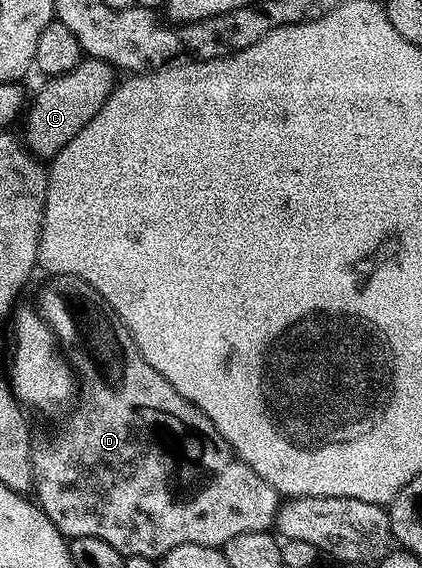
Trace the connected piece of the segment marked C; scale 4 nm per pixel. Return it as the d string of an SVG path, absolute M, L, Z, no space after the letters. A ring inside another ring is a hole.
M83 57L82 62L76 64L72 72L51 77L47 81L50 83L35 98L33 95L28 106L28 144L39 159L53 159L54 155L60 152L60 148L64 148L64 144L68 144L68 140L72 140L72 136L76 136L76 132L80 132L80 128L84 128L84 124L88 124L88 120L92 120L96 112L100 112L100 108L104 108L104 100L108 100L116 85L114 74L116 75L115 67L109 62L99 58Z

